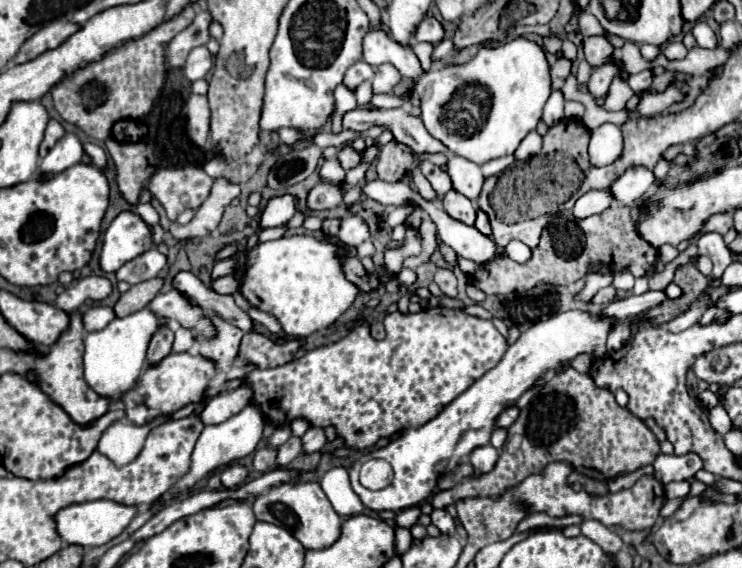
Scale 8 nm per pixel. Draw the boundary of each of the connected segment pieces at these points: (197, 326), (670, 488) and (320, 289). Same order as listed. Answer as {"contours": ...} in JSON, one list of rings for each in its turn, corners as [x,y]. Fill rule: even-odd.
{"contours":[[[[170,290],[166,294],[158,294],[150,304],[150,310],[158,316],[158,318],[168,318],[168,320],[178,320],[184,328],[190,328],[196,332],[196,338],[210,338],[214,336],[214,328],[212,324],[204,318],[202,308],[192,306],[188,300],[184,300],[184,296],[180,296],[180,292]]],[[[686,480],[682,482],[670,482],[664,486],[666,490],[666,498],[680,498],[680,496],[686,496],[688,490],[690,490],[690,484]]],[[[310,234],[258,244],[248,256],[246,280],[242,282],[240,292],[252,306],[274,314],[286,336],[306,338],[312,332],[334,324],[360,292],[360,288],[344,276],[340,260],[346,254],[344,248],[326,240],[316,240]]]]}

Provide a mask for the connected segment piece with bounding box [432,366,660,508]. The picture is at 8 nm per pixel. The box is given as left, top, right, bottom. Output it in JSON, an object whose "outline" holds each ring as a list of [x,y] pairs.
{"outline":[[[568,366],[558,372],[526,408],[522,408],[518,420],[508,428],[508,438],[494,470],[482,476],[464,478],[452,490],[436,492],[432,508],[454,506],[464,498],[498,498],[508,488],[518,486],[552,462],[568,462],[576,472],[608,482],[620,474],[652,464],[658,454],[658,440],[640,418],[616,404],[614,392],[598,388],[588,374],[580,374]]]}

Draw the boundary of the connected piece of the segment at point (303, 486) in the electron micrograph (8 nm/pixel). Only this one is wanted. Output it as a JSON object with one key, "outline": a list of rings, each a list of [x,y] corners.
{"outline":[[[298,482],[298,484],[280,484],[270,488],[264,494],[258,494],[252,502],[256,520],[276,524],[286,528],[306,550],[322,550],[332,546],[340,538],[342,518],[334,512],[324,490],[316,482]]]}

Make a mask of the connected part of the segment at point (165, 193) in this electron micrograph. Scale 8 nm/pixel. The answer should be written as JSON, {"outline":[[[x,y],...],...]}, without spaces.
{"outline":[[[162,168],[148,182],[148,190],[164,206],[166,216],[174,222],[186,208],[196,210],[210,194],[212,178],[200,168]]]}

